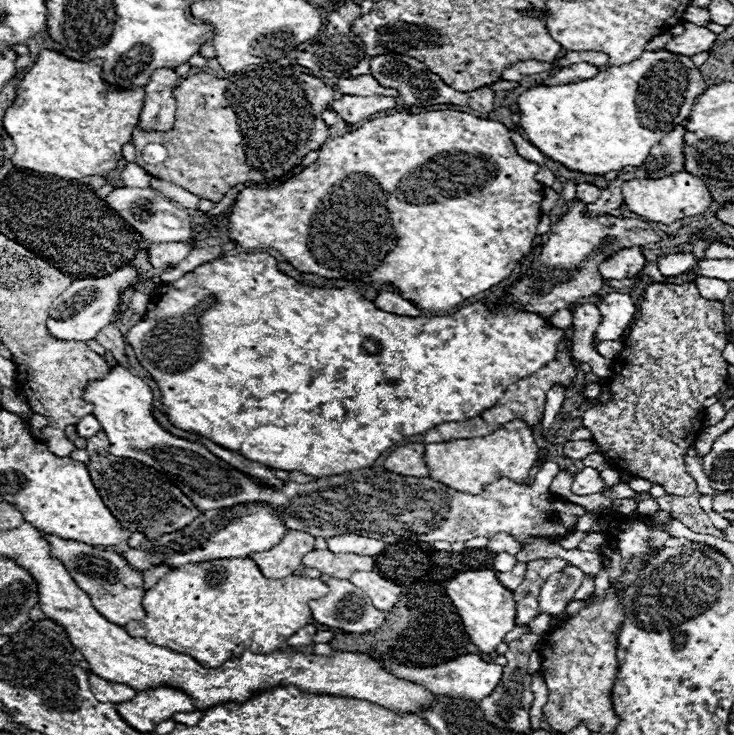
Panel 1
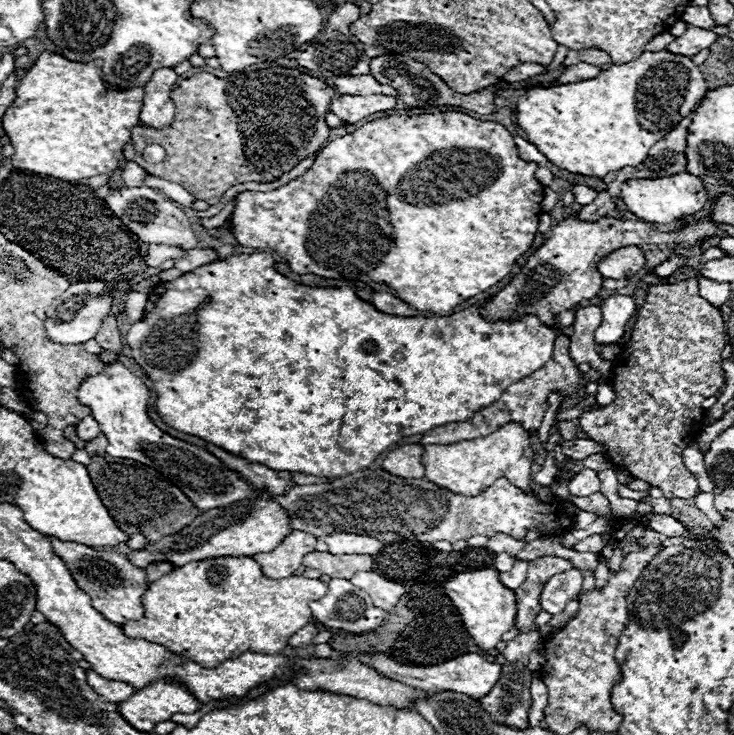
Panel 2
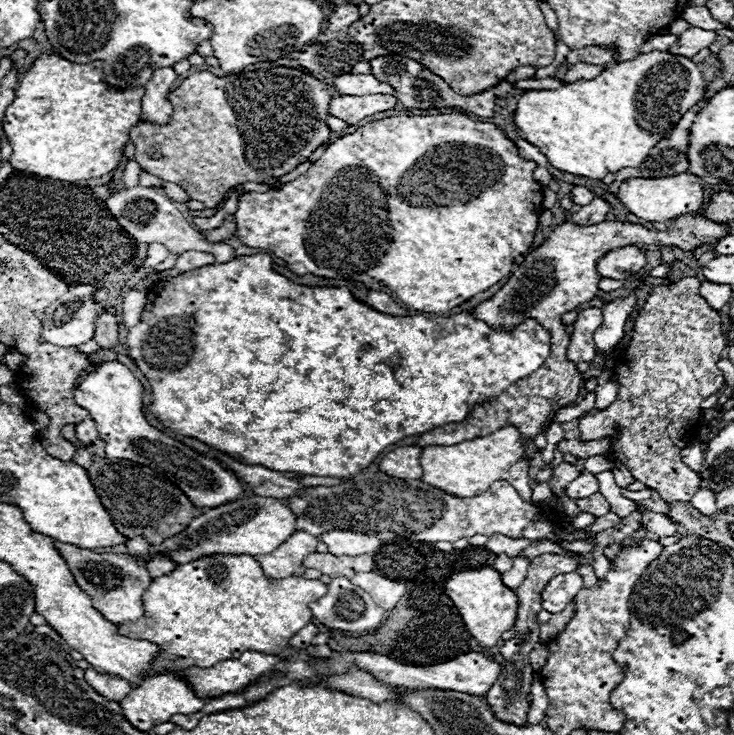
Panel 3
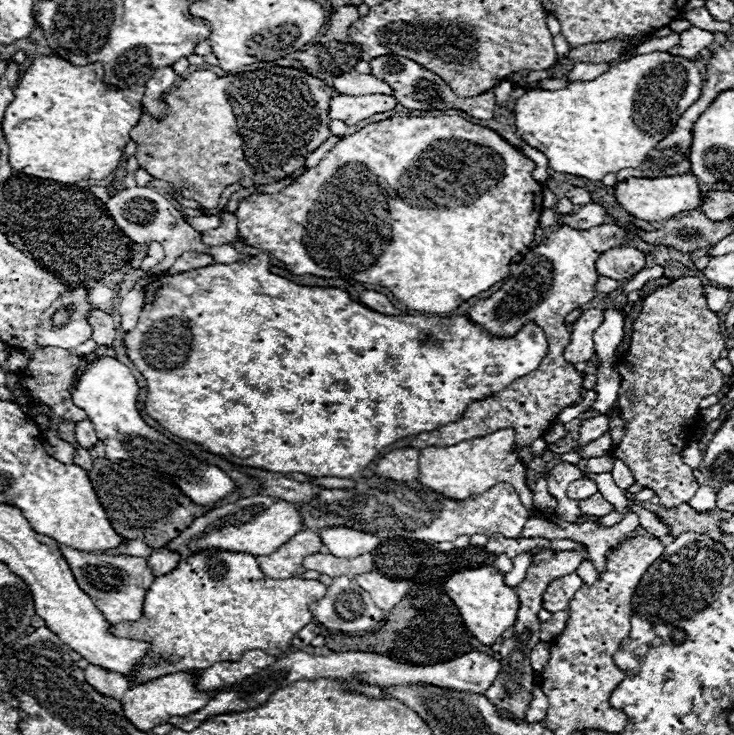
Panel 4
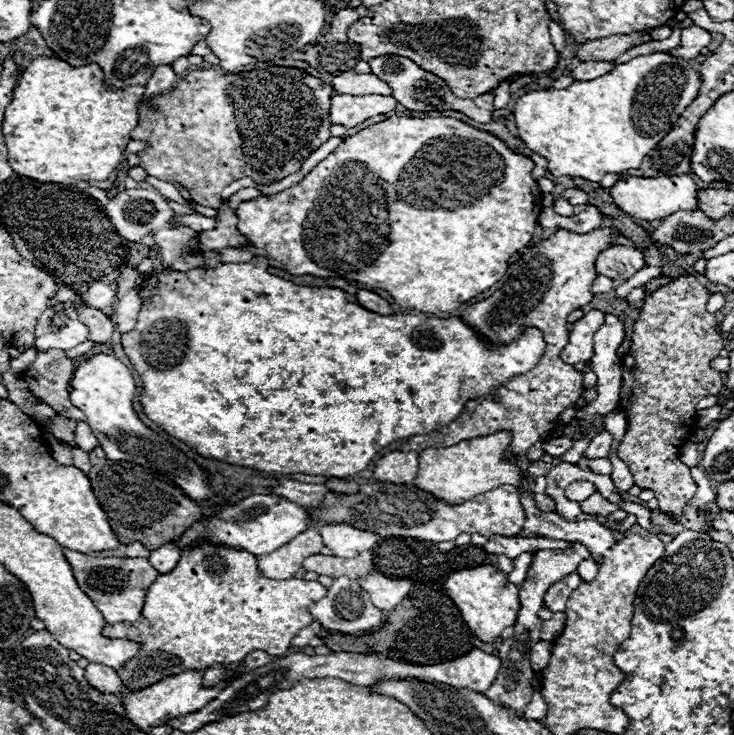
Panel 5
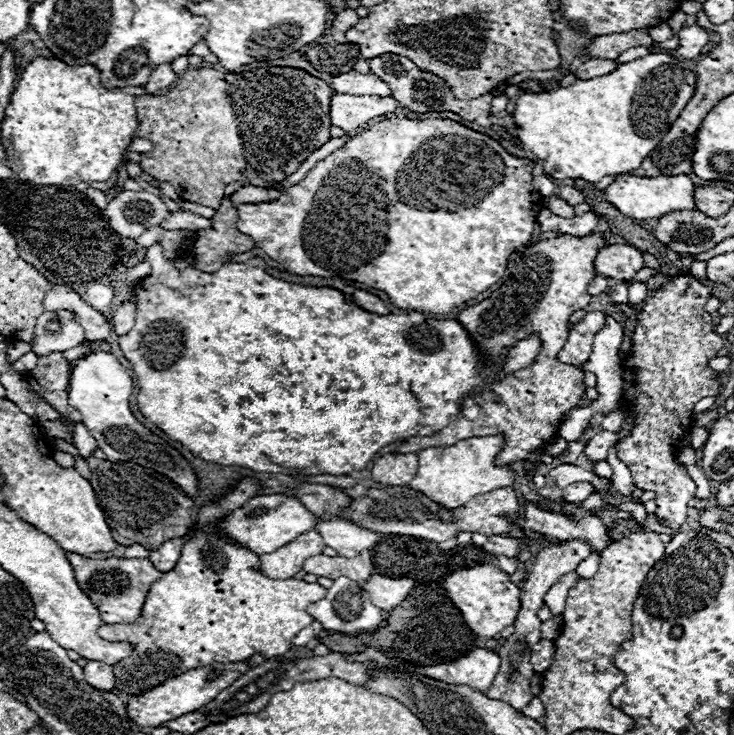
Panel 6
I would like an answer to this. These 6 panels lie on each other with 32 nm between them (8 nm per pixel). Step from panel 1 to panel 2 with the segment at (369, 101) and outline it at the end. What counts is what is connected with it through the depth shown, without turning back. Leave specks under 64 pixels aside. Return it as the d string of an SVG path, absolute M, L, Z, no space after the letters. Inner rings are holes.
M372 94L372 96L340 96L332 100L330 112L334 112L340 120L346 124L356 124L364 120L370 114L384 112L396 106L394 96L382 96L382 94Z

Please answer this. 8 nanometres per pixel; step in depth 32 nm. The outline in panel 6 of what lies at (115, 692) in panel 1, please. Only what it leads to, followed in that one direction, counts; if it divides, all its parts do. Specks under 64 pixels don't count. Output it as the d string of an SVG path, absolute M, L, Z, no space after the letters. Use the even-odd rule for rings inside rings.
M88 660L88 664L84 666L84 678L86 682L90 682L90 686L96 686L96 690L108 690L108 692L116 690L116 676L112 668L106 666L104 662Z

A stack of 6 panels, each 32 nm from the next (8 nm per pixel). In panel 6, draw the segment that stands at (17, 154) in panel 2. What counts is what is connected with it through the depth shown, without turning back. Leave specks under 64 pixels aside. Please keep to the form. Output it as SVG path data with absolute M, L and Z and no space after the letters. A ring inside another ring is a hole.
M34 58L18 86L12 92L10 104L4 110L2 120L2 142L8 152L8 166L18 174L20 180L40 186L74 186L78 182L104 182L122 162L122 156L138 128L136 98L146 94L144 87L104 88L100 84L100 70L92 64L68 66L58 58Z

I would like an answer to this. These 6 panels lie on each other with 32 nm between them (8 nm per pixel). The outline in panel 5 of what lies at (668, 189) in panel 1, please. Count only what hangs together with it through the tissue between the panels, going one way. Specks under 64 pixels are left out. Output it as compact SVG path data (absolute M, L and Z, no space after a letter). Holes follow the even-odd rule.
M690 174L680 176L660 176L660 178L636 178L626 176L620 178L612 188L610 196L618 208L622 208L628 216L640 218L646 222L664 220L666 216L680 210L696 210L698 208L698 186Z

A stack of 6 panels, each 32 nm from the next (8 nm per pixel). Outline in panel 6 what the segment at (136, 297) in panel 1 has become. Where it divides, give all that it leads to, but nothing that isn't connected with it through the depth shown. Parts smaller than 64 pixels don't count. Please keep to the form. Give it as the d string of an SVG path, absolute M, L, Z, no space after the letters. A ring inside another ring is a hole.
M136 302L120 304L116 308L116 312L112 314L112 326L114 326L114 332L118 336L122 336L128 330L132 330L132 326L134 326L134 314L136 314Z

